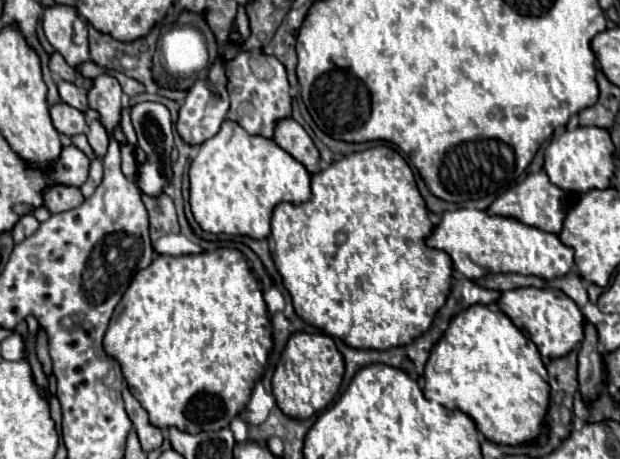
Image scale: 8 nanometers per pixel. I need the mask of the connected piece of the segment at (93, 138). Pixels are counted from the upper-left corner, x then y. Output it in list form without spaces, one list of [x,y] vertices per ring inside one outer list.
[[[91,121],[89,123],[89,131],[87,131],[87,139],[91,149],[95,151],[97,159],[103,159],[107,153],[107,145],[109,145],[109,135],[105,133],[105,127],[99,121]]]

